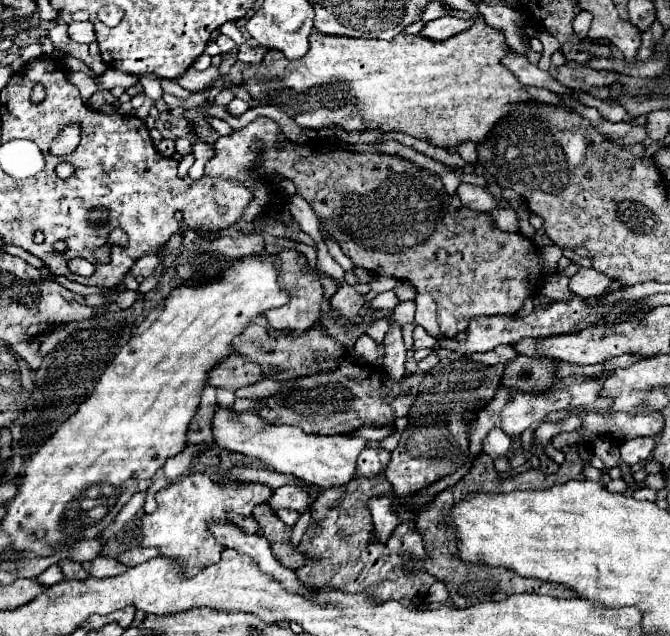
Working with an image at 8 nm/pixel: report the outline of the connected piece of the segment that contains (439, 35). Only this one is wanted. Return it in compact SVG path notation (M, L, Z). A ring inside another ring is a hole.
M446 15L446 17L426 23L422 35L428 35L428 39L432 39L432 41L444 41L444 39L454 37L472 25L474 25L474 19L458 19L458 17Z

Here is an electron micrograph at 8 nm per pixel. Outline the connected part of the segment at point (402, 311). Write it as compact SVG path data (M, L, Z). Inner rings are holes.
M402 301L402 303L396 305L396 309L392 313L392 321L396 321L398 325L414 323L414 311L416 311L416 303L414 301Z

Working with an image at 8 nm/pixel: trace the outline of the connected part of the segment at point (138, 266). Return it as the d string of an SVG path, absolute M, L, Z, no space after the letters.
M148 253L148 255L144 255L144 257L140 257L134 265L132 265L132 269L130 269L130 273L134 275L134 277L150 277L154 271L156 271L156 267L160 265L160 257L156 255L156 253Z

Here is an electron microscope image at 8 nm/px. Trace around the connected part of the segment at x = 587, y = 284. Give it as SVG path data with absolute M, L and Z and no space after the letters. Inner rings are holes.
M582 267L572 279L570 279L570 291L578 297L600 297L604 295L612 285L612 279L608 275L598 273L596 269Z

